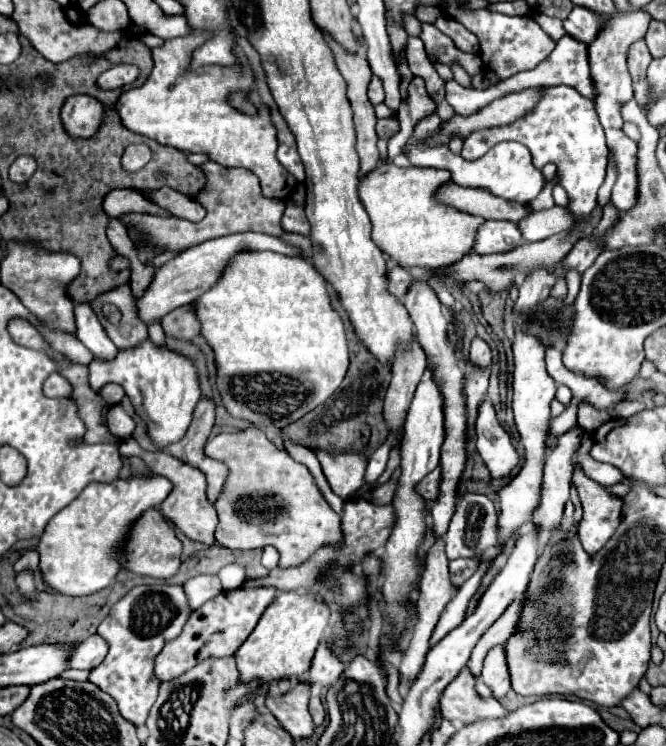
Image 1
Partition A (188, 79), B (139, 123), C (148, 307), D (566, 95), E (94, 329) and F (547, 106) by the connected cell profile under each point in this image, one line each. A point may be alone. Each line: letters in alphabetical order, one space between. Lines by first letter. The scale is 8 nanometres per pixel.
A B
C
D F
E

